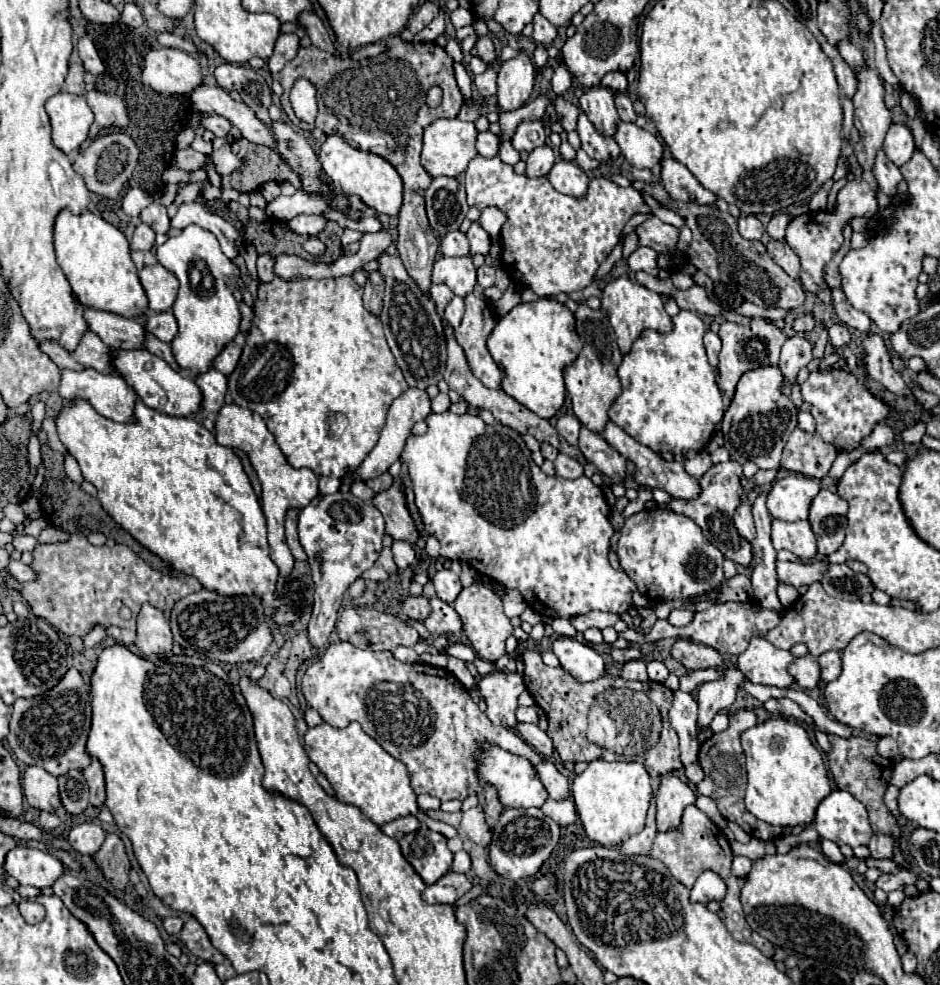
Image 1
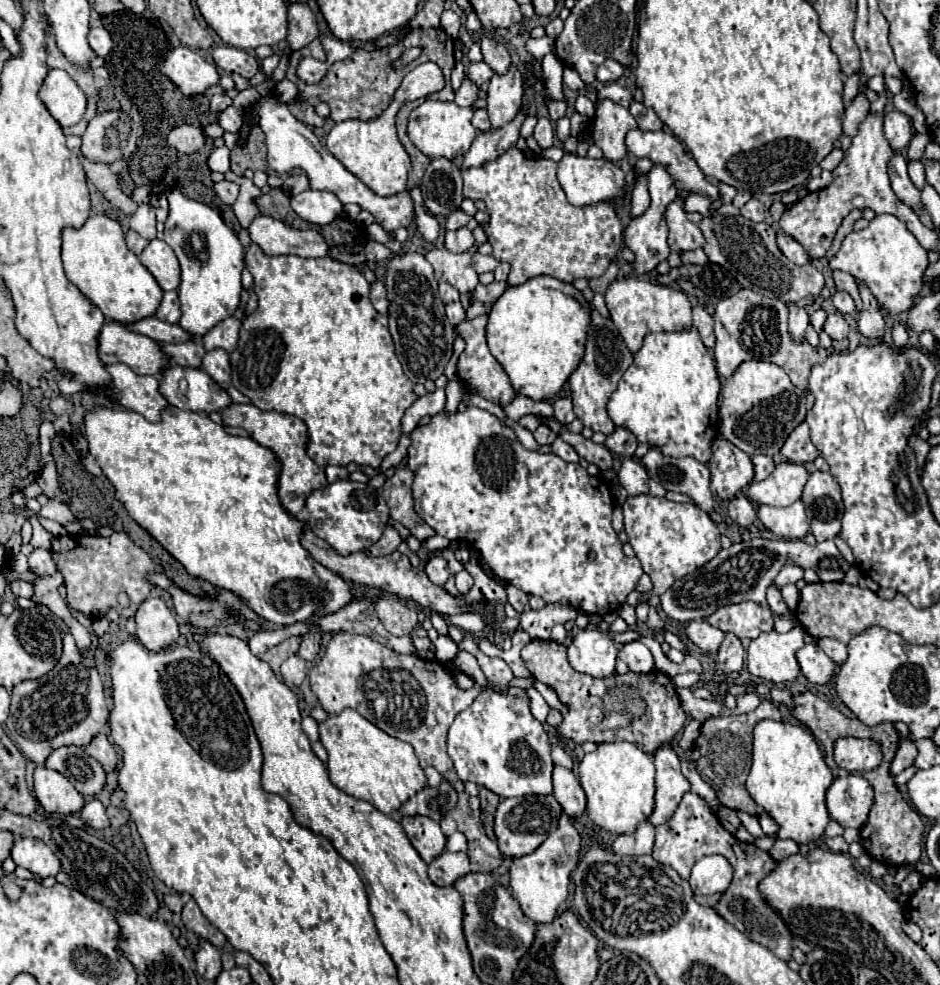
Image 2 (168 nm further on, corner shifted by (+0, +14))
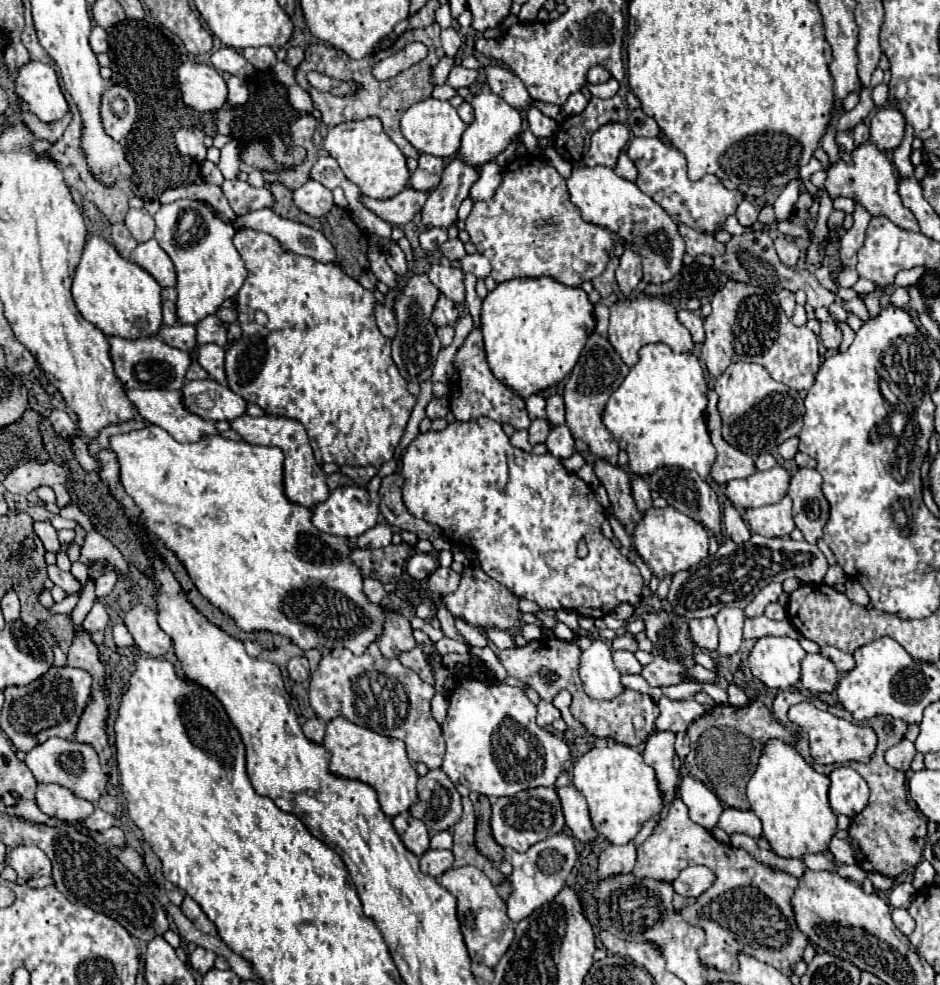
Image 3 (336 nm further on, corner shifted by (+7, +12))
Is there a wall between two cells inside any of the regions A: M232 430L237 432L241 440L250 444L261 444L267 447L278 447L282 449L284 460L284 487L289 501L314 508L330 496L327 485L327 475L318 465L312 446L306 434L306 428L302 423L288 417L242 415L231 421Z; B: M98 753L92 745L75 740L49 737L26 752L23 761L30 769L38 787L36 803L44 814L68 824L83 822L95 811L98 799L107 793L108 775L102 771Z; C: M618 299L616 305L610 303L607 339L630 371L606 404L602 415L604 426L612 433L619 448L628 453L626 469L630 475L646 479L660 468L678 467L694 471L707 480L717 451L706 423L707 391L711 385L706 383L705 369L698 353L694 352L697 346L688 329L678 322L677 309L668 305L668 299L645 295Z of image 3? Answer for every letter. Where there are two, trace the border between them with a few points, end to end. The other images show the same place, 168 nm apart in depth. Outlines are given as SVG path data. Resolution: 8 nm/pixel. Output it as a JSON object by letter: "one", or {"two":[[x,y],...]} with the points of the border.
{"A":"one","B":{"two":[[39,784],[41,782],[59,784],[73,794],[86,798],[95,805]]},"C":{"two":[[693,352],[677,353],[664,342],[645,344],[638,352],[637,362],[630,368]]}}

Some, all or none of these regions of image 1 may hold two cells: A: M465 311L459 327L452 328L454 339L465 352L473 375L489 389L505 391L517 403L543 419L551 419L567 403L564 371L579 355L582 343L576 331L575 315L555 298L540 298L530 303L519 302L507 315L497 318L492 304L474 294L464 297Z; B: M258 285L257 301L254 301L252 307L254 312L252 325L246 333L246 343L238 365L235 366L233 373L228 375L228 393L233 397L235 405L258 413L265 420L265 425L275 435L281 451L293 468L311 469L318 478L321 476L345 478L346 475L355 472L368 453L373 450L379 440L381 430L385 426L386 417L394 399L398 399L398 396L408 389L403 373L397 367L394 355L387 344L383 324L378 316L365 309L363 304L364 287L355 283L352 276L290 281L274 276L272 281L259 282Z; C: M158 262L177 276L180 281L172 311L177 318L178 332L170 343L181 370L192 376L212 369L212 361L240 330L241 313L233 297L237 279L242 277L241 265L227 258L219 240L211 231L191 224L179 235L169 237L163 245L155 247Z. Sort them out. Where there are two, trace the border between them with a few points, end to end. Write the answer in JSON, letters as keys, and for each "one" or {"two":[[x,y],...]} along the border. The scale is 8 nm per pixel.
{"A":{"two":[[497,318],[485,344],[492,360],[500,370],[500,388]]},"B":"one","C":"one"}

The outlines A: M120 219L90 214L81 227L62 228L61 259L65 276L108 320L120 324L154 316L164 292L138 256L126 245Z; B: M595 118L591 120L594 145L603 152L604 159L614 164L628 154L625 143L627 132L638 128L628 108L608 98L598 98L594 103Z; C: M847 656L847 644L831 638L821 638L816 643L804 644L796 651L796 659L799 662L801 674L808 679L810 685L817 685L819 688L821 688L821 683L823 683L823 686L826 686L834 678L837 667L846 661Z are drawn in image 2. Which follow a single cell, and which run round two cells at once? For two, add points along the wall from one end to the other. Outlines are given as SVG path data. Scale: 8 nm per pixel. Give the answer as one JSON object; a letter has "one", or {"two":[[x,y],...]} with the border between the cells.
{"A":"one","B":"one","C":{"two":[[815,644],[826,655],[837,666]]}}

